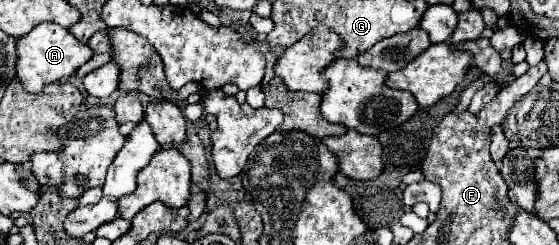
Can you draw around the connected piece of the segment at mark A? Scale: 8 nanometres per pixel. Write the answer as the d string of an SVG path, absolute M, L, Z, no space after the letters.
M41 23L31 33L17 39L17 81L29 93L41 93L43 85L61 77L71 77L91 57L91 49L77 41L65 27L57 23Z

